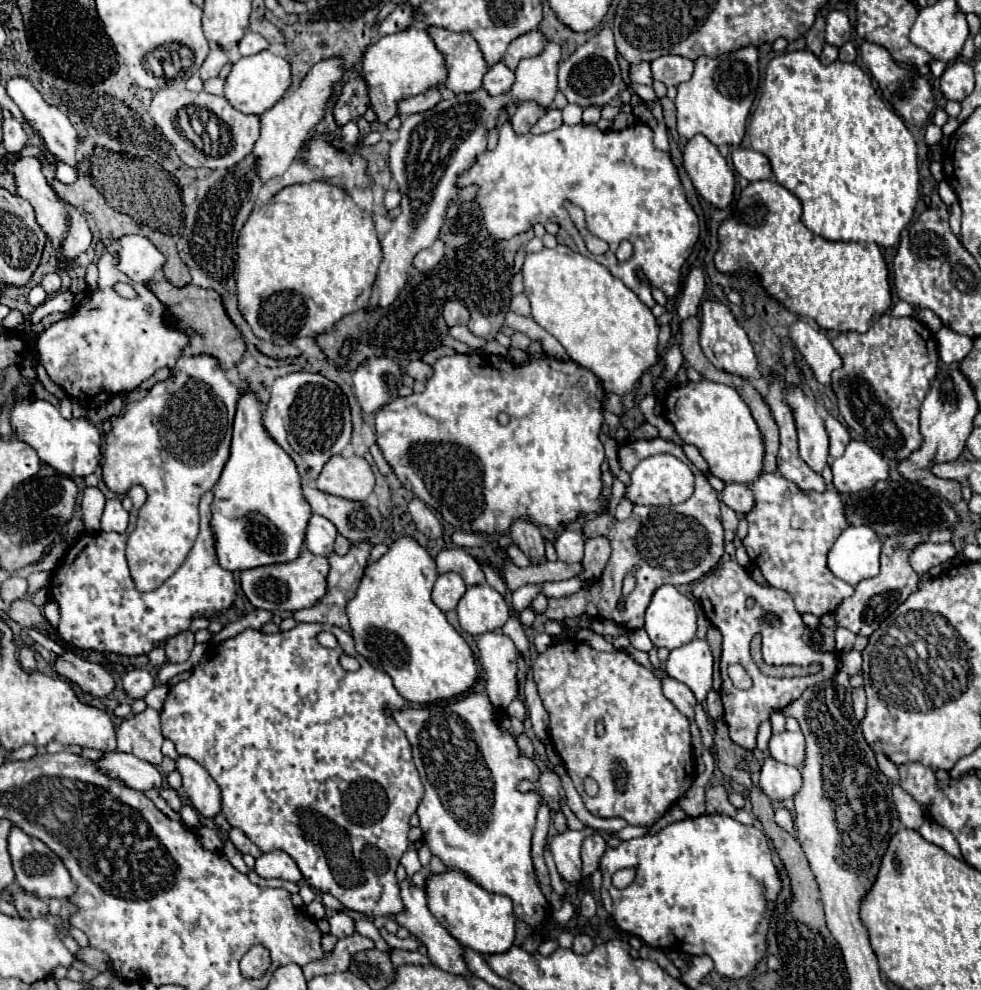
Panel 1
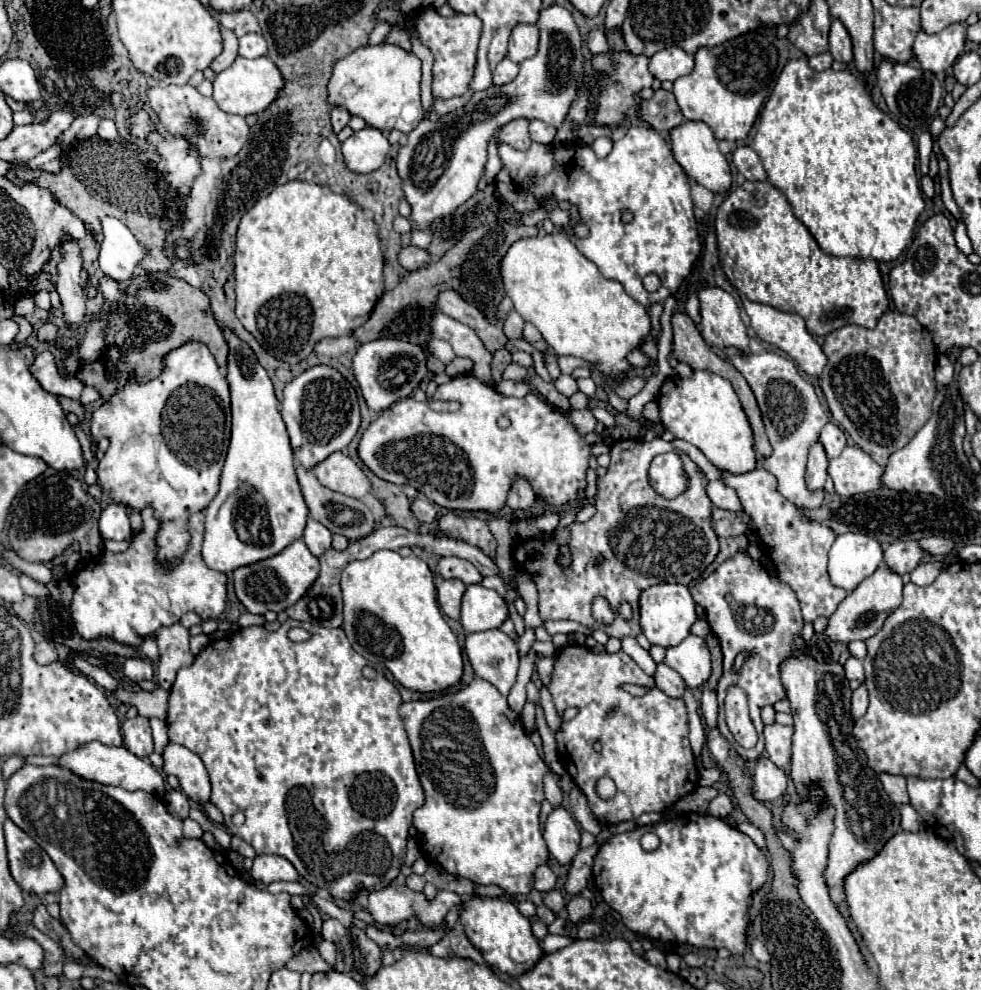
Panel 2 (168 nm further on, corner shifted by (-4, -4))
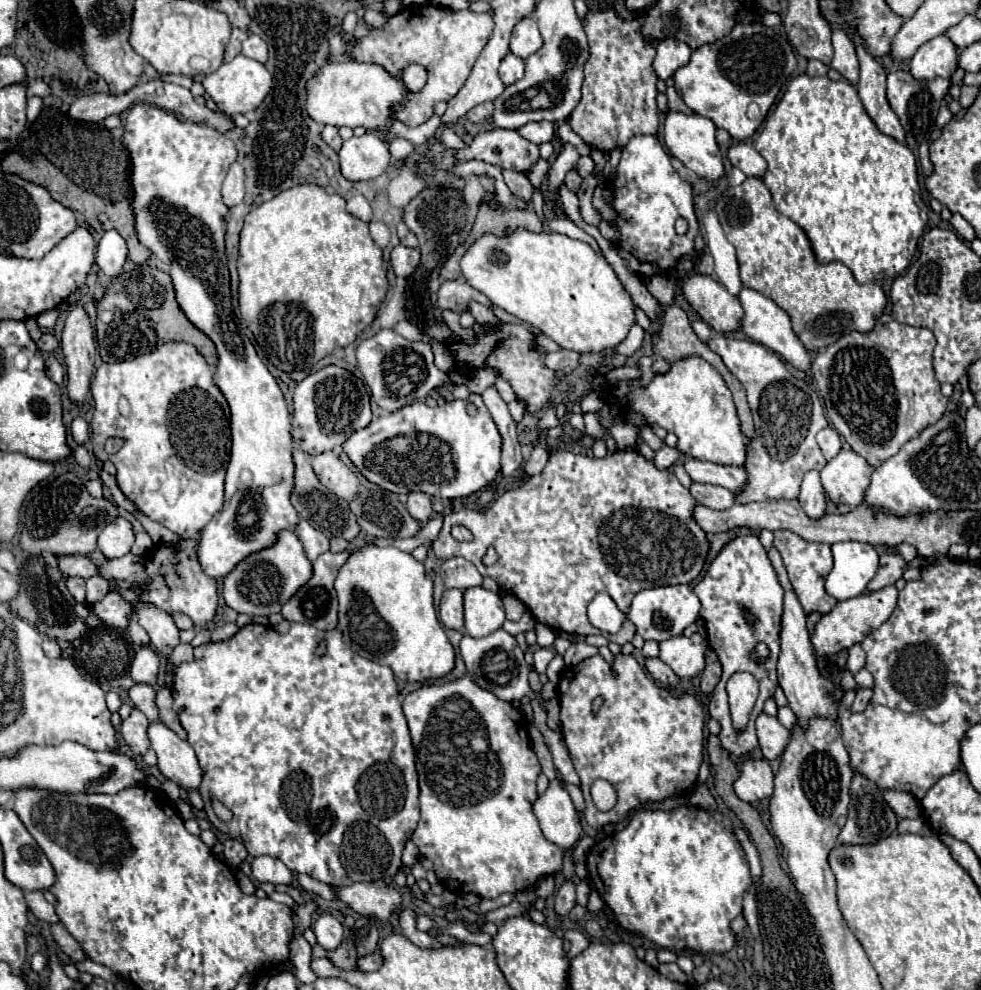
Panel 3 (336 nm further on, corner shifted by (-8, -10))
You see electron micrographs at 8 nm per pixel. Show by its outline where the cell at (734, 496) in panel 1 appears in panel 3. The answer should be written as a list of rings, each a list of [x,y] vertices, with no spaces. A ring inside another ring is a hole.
[[[693,483],[691,485],[691,495],[697,499],[697,503],[709,507],[709,509],[729,509],[735,505],[735,495],[723,487],[715,485],[703,485],[703,483]]]

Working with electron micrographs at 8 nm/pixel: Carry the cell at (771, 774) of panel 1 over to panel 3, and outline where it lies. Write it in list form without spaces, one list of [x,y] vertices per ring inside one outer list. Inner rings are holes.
[[[747,759],[735,781],[735,793],[745,803],[767,799],[773,795],[773,781],[775,773],[767,759]]]

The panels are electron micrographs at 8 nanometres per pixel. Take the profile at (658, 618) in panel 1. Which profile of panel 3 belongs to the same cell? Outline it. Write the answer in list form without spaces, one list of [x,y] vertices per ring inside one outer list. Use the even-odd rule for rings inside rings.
[[[675,585],[675,587],[655,587],[647,591],[639,591],[633,599],[631,611],[627,619],[637,627],[637,633],[645,641],[667,641],[671,637],[683,635],[685,627],[697,621],[701,603],[689,585]]]

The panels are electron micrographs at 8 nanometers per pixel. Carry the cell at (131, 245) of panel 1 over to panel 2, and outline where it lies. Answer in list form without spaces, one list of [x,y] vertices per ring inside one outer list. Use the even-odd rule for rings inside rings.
[[[103,217],[101,225],[103,241],[99,245],[99,269],[111,279],[127,283],[147,251],[119,219]]]

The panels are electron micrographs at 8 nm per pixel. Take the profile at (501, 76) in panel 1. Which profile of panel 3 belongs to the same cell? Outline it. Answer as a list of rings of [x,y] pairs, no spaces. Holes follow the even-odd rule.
[[[509,53],[505,59],[503,59],[503,63],[501,63],[501,67],[499,67],[499,77],[501,77],[501,81],[505,83],[505,85],[511,85],[511,83],[515,83],[515,81],[519,81],[521,77],[523,77],[523,59],[519,59],[519,57],[515,57],[513,53]]]

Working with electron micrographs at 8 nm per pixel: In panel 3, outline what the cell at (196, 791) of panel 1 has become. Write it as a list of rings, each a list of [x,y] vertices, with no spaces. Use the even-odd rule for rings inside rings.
[[[163,723],[149,725],[151,749],[157,753],[159,771],[175,781],[185,791],[197,791],[203,779],[203,771],[195,757],[193,747],[169,731]]]

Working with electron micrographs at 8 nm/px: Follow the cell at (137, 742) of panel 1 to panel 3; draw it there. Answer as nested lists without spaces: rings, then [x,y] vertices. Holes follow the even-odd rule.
[[[133,709],[133,713],[121,723],[121,735],[135,755],[145,755],[147,749],[151,747],[151,741],[147,737],[147,727],[149,721],[139,709]]]

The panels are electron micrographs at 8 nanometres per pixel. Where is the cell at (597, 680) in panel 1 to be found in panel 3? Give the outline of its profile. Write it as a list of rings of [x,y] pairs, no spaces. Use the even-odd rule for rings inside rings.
[[[619,653],[619,655],[615,655],[613,665],[609,665],[601,655],[593,655],[593,657],[583,659],[581,663],[573,665],[573,667],[567,667],[565,675],[563,675],[561,681],[559,681],[559,703],[561,703],[561,733],[563,733],[565,745],[567,745],[567,749],[569,749],[569,755],[571,755],[573,767],[575,767],[579,779],[581,779],[581,791],[583,791],[585,805],[587,805],[585,811],[583,811],[583,815],[585,815],[585,821],[587,821],[595,831],[601,831],[605,825],[617,825],[617,823],[621,823],[621,821],[623,821],[623,819],[625,819],[633,809],[637,809],[637,807],[643,805],[643,803],[649,803],[649,801],[659,803],[659,801],[663,801],[663,799],[667,799],[667,797],[673,797],[673,795],[685,795],[685,791],[689,791],[689,789],[693,787],[693,783],[697,781],[699,765],[701,765],[701,761],[703,761],[703,711],[701,711],[701,707],[699,707],[699,703],[695,701],[693,695],[683,693],[681,699],[675,699],[667,689],[657,687],[655,681],[653,681],[653,677],[647,675],[645,667],[643,667],[641,663],[637,663],[635,657]],[[597,697],[601,697],[603,703],[599,705],[597,711],[593,711],[593,701],[595,701]],[[595,779],[607,779],[607,781],[617,789],[617,795],[619,795],[617,805],[615,805],[611,811],[607,811],[607,813],[599,811],[599,809],[595,807],[595,803],[591,801],[589,789],[591,789],[591,783],[593,783]]]

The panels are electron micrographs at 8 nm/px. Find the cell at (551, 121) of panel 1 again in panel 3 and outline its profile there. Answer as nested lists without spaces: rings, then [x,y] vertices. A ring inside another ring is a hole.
[[[535,121],[535,123],[527,123],[523,125],[521,129],[517,129],[527,141],[535,143],[535,145],[541,145],[541,143],[547,143],[555,137],[555,125],[553,123],[547,123],[547,121]]]

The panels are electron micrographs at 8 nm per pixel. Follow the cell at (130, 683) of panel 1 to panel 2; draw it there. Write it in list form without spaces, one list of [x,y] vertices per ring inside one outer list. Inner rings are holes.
[[[129,657],[123,665],[123,673],[131,681],[143,681],[143,679],[153,679],[153,665],[149,659],[141,657]]]

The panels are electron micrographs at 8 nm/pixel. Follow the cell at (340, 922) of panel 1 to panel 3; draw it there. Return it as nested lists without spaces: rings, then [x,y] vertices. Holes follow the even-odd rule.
[[[325,913],[325,915],[319,915],[319,919],[315,921],[315,927],[313,927],[315,935],[317,935],[317,943],[321,947],[325,947],[327,951],[335,949],[341,941],[343,941],[343,925],[337,917],[333,917],[331,913]]]

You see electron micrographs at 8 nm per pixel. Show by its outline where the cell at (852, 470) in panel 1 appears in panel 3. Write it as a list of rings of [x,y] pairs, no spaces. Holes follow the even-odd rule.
[[[845,447],[821,469],[821,483],[833,503],[847,503],[857,507],[865,499],[871,473],[873,467],[867,463],[867,459]]]

